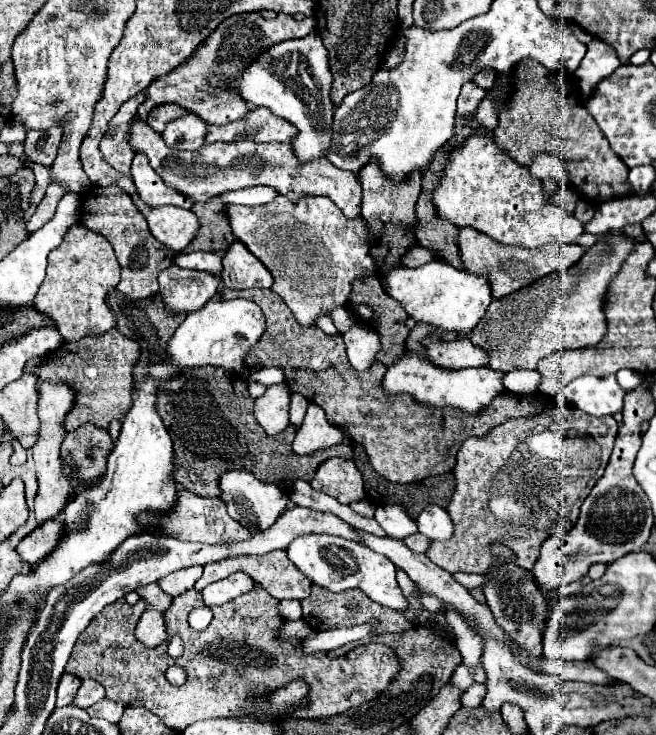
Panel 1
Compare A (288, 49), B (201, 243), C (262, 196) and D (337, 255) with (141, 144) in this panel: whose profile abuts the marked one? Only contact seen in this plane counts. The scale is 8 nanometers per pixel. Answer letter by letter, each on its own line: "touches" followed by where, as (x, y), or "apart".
A: touches (301, 158)
B: touches (207, 200)
C: touches (250, 187)
D: touches (320, 196)

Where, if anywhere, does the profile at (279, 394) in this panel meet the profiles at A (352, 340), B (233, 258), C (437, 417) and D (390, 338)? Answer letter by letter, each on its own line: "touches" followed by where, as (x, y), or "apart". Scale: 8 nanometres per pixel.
A: apart
B: apart
C: touches (286, 389)
D: apart

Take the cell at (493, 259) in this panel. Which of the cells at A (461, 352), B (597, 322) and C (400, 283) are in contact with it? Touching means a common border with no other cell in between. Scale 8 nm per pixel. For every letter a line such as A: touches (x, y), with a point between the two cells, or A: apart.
A: apart
B: touches (543, 277)
C: touches (486, 276)

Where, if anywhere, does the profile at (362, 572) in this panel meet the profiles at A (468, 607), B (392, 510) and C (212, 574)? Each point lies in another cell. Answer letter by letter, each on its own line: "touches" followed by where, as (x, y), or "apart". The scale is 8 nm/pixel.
A: touches (381, 555)
B: apart
C: touches (297, 567)

